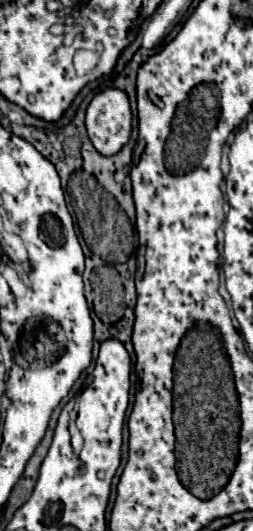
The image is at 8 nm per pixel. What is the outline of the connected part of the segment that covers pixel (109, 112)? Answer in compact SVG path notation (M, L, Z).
M124 91L98 93L86 111L86 131L100 155L116 155L130 139L132 111Z

